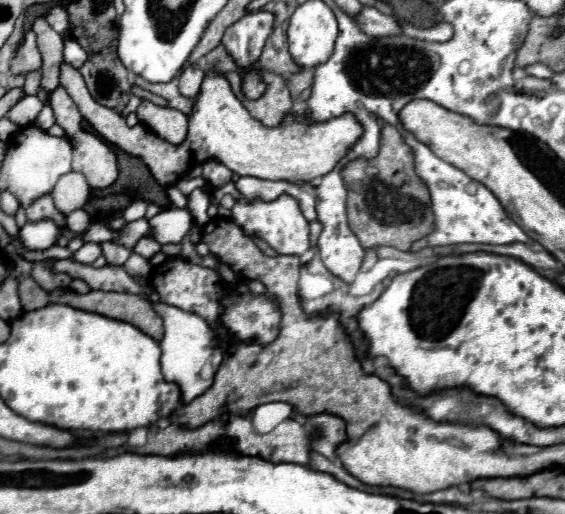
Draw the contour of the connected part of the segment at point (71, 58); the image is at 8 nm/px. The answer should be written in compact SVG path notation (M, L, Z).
M64 40L64 62L80 68L86 62L86 52L76 40Z

